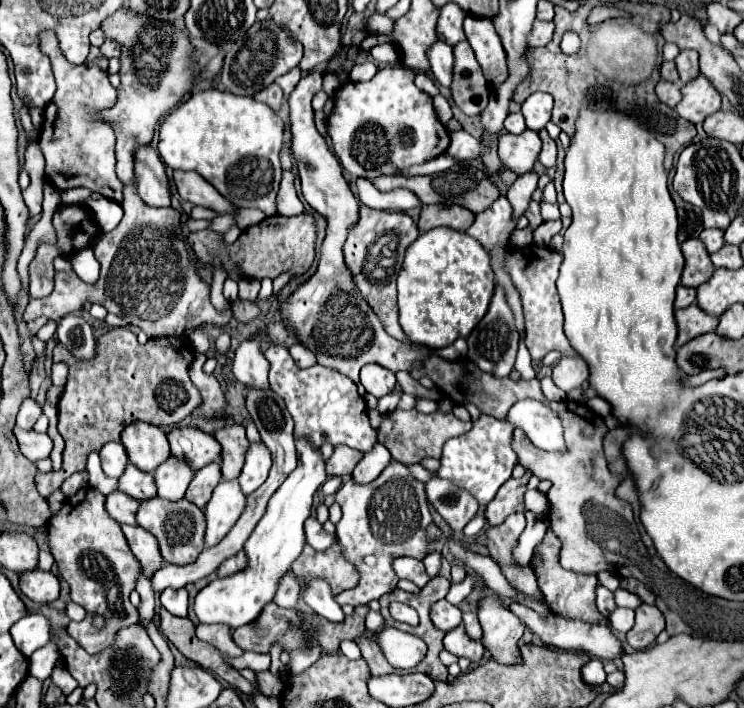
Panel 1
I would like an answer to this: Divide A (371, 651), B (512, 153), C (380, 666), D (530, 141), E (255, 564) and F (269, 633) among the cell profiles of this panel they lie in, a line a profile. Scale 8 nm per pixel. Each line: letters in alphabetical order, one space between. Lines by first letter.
A C
B D
E
F

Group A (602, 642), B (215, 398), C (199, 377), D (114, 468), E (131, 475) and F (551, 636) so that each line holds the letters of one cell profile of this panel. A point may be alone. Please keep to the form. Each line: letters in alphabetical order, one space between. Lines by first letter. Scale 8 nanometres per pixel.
A F
B C
D
E

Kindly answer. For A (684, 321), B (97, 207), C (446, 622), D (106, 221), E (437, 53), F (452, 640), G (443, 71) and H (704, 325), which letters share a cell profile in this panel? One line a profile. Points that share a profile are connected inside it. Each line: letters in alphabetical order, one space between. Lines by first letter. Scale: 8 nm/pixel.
A H
B D
C
E G
F

